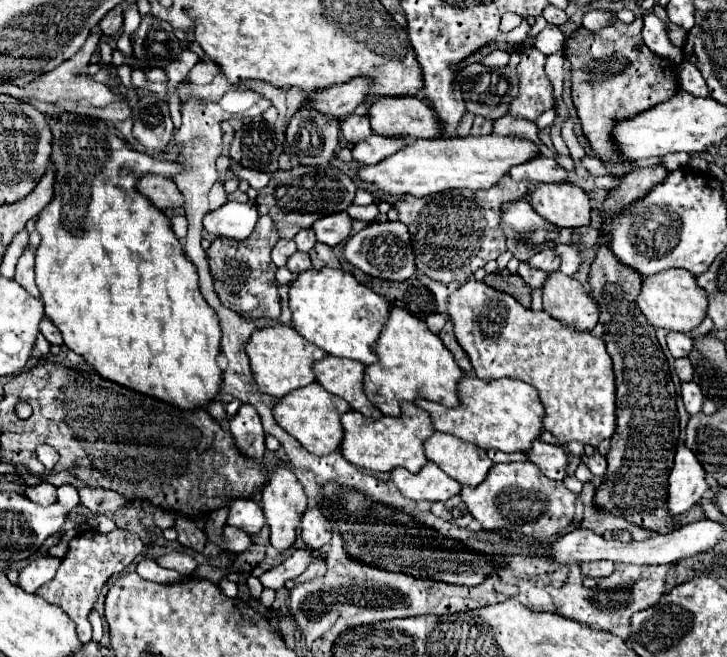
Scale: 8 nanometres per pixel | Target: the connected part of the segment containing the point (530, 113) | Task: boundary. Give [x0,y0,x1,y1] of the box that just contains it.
[508,47,554,121]

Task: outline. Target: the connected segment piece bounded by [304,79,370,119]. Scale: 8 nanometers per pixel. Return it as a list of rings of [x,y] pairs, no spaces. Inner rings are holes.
[[[352,79],[350,83],[330,87],[320,93],[310,93],[304,99],[310,103],[310,109],[332,115],[336,119],[342,119],[344,115],[354,113],[354,109],[364,101],[366,91],[370,87],[370,79]]]

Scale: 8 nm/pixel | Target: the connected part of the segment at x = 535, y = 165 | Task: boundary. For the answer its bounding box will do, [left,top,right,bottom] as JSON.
[510,157,568,183]

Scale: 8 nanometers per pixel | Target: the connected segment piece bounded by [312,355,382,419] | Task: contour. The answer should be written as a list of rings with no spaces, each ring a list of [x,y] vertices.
[[[324,357],[312,367],[316,381],[332,395],[342,397],[348,401],[348,405],[362,413],[364,417],[376,417],[380,419],[382,413],[366,399],[364,389],[362,389],[362,379],[364,379],[364,365],[352,359],[342,359],[342,357]]]

